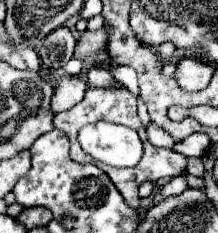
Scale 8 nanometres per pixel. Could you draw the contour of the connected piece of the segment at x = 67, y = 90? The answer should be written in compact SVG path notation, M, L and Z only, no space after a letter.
M63 75L57 81L57 87L55 87L55 93L53 93L53 99L51 99L53 113L61 113L61 111L75 107L83 99L85 91L87 91L87 83L81 77Z

